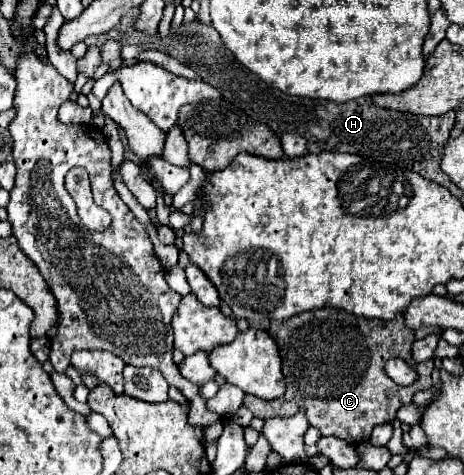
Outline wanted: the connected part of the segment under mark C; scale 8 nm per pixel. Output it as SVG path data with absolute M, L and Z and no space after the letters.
M322 308L296 314L286 322L272 320L268 334L278 344L288 388L282 398L272 402L244 396L244 406L264 420L294 416L304 408L310 426L318 428L322 436L336 436L348 444L360 444L370 438L374 426L392 422L398 408L412 402L414 392L432 388L432 360L416 364L420 378L412 386L398 386L384 372L384 364L390 358L402 358L414 366L410 354L414 332L406 330L402 314L390 322L378 322L338 308Z

